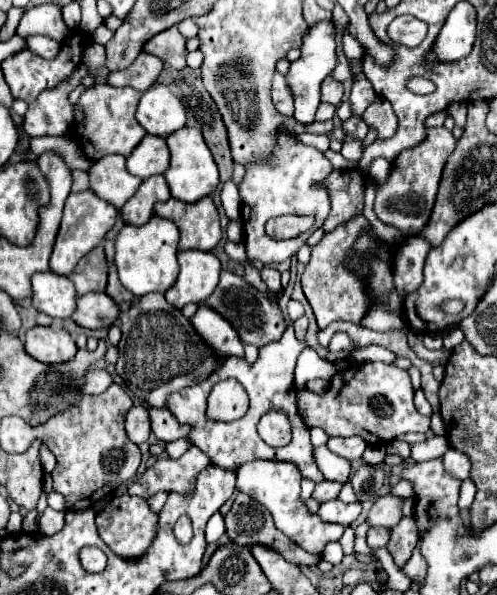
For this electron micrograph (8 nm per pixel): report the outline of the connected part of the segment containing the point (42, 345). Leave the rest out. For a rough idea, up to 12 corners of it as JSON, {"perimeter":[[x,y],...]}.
{"perimeter":[[35,325],[25,351],[43,363],[65,363],[77,347],[65,329]]}

